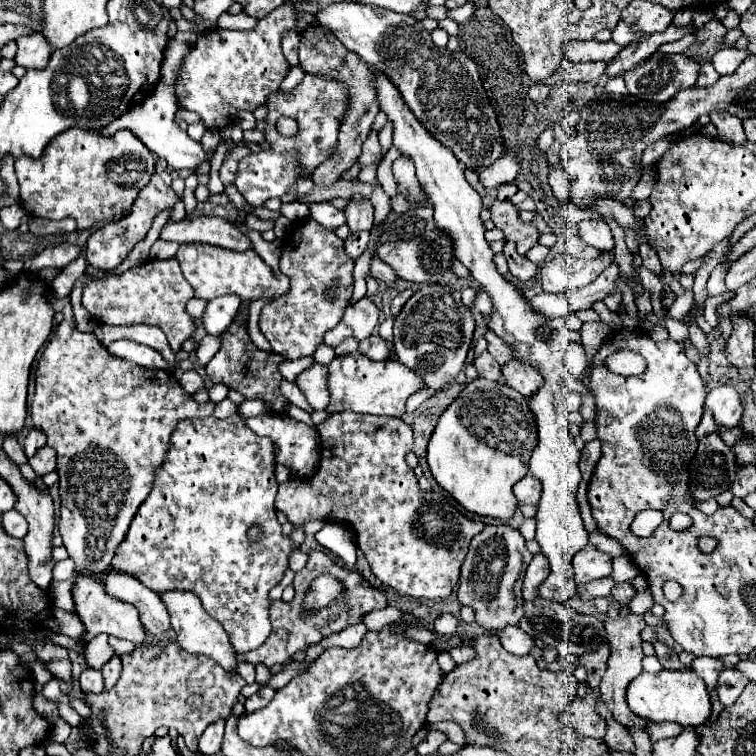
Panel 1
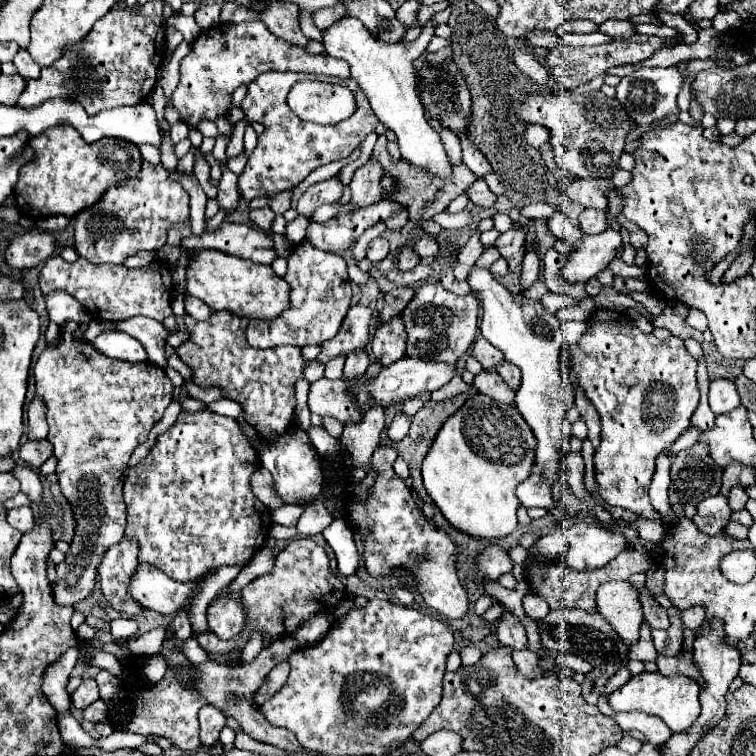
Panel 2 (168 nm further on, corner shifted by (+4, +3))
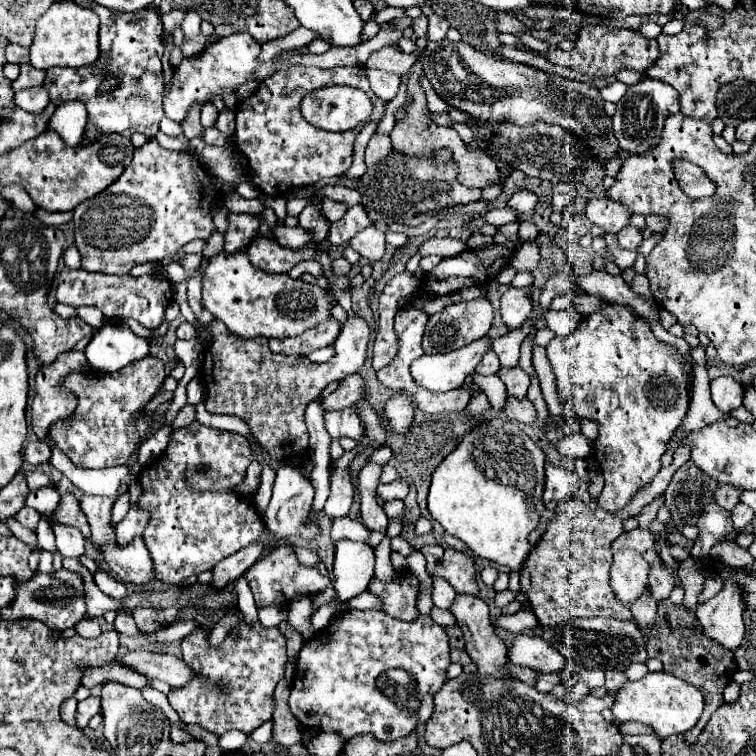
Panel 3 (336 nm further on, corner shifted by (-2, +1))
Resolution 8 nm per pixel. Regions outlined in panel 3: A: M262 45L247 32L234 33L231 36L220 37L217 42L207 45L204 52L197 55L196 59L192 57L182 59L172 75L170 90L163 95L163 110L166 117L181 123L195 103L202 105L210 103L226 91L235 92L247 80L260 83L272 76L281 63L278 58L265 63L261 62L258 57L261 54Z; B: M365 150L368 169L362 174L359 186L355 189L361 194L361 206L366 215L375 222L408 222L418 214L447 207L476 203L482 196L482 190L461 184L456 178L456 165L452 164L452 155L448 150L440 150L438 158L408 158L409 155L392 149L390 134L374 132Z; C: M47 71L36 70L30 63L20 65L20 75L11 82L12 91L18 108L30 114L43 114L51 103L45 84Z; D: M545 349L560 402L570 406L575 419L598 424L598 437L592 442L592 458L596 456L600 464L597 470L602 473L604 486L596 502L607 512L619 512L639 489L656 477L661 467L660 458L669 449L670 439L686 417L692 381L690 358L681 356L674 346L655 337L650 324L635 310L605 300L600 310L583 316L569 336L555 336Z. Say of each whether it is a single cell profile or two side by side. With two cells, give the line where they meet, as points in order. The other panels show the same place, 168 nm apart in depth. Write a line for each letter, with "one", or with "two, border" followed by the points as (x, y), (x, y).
A: one
B: two, border (391, 148), (386, 156), (368, 168)
C: two, border (44, 84), (21, 89), (15, 93)
D: one

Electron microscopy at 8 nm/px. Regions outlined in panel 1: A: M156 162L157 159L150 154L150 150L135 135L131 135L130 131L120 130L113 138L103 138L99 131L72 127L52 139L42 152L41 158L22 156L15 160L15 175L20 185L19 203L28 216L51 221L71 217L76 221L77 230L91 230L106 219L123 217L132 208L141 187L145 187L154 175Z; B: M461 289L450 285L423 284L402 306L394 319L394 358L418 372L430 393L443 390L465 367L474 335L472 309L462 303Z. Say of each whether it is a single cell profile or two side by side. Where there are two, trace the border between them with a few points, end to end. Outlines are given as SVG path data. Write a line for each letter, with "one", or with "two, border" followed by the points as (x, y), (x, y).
A: one
B: one

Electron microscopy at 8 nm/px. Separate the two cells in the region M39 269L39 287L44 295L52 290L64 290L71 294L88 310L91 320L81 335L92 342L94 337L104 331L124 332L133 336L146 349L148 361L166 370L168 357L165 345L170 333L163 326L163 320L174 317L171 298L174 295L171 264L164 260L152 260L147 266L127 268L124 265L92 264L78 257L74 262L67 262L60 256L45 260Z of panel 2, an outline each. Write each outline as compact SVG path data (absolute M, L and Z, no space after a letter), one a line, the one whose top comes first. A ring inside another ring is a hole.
M52 256L45 260L39 269L39 287L44 295L52 290L64 290L71 294L88 310L91 318L98 320L127 320L134 316L146 316L158 322L163 322L166 318L174 317L172 311L171 298L174 295L174 281L172 279L171 264L164 260L152 260L147 266L138 268L127 268L124 265L92 264L86 259L78 257L74 262L67 262L60 256Z
M139 315L118 321L91 318L87 325L88 327L81 337L90 341L90 343L94 340L94 337L104 331L124 332L126 335L133 336L139 343L142 343L142 347L146 349L148 361L151 364L162 368L162 370L169 368L168 357L164 349L167 342L166 337L170 333L165 329L162 322Z

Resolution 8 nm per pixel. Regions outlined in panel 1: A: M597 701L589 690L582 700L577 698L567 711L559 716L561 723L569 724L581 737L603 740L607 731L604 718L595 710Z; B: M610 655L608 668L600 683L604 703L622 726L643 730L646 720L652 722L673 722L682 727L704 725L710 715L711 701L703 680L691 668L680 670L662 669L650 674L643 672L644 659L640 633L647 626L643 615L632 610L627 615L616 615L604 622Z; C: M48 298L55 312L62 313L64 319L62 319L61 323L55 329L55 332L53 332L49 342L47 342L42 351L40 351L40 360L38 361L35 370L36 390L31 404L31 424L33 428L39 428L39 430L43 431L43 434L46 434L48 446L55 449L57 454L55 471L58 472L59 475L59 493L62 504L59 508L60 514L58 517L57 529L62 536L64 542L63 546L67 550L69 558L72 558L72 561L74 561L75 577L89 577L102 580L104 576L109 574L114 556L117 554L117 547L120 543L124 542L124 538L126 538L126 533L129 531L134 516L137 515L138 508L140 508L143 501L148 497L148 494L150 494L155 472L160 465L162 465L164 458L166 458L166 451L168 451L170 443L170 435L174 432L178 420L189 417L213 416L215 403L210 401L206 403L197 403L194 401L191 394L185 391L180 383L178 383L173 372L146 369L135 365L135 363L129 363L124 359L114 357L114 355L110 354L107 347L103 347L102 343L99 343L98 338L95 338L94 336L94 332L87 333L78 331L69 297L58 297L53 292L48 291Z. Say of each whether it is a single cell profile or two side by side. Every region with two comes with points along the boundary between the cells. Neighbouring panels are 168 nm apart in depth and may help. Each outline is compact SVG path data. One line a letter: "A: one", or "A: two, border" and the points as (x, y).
A: one
B: two, border (642, 672), (627, 685), (624, 695), (626, 705), (636, 715), (645, 720)
C: one

